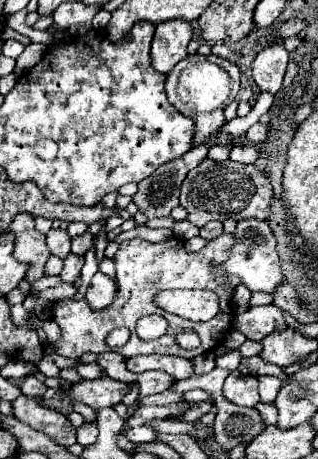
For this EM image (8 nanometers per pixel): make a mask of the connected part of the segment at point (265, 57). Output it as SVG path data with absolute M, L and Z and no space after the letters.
M278 41L278 43L272 43L270 47L262 49L252 63L252 77L254 77L256 85L262 91L276 93L282 85L286 63L288 63L288 51L286 51L284 43Z

